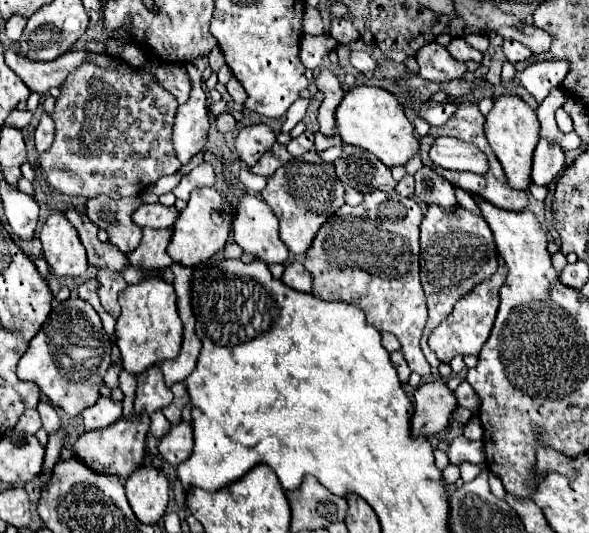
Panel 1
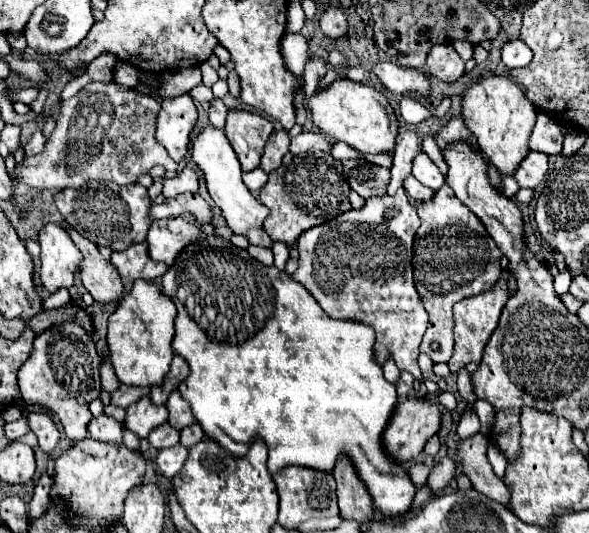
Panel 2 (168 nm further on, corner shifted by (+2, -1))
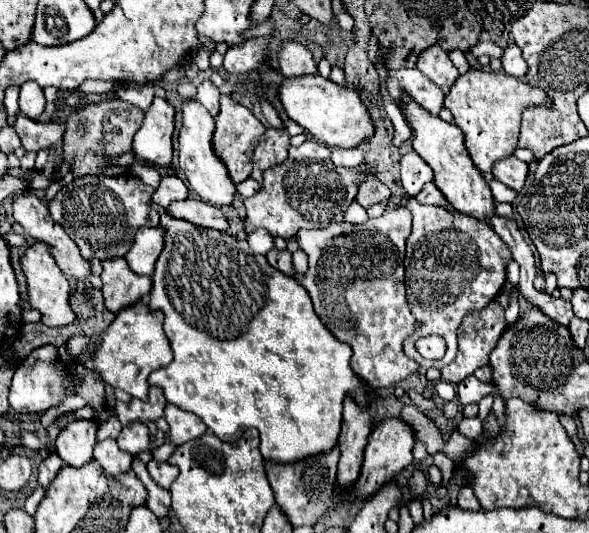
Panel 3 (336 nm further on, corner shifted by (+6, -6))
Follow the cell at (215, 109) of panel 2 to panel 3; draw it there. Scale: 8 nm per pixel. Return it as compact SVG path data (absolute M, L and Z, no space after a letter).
M202 80L198 84L198 96L196 96L196 100L202 102L212 116L218 114L218 108L220 108L218 106L218 98L220 98L220 90L210 80Z

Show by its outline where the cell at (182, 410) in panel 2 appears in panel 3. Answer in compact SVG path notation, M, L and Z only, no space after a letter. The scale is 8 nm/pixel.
M172 404L166 406L164 418L170 426L170 444L174 444L174 446L180 446L206 432L206 424L202 424L202 420L198 420L198 416L190 414L190 412L182 412L180 408L174 408Z

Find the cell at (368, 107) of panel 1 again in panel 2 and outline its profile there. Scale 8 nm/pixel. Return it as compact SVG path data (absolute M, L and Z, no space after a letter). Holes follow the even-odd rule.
M338 79L326 91L312 95L308 99L308 105L312 109L314 125L334 141L344 141L360 153L372 153L372 155L394 153L400 123L398 117L394 115L392 105L372 85L354 83L350 79ZM388 111L392 111L392 117Z

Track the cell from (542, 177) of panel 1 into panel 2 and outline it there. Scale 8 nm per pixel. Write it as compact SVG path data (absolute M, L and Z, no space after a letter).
M530 151L528 157L520 163L520 167L514 173L514 179L518 181L520 187L530 187L534 189L546 175L548 171L548 155L540 151Z

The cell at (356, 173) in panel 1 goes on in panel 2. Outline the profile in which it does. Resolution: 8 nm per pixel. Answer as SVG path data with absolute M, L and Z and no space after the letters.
M350 159L342 161L344 175L348 185L364 199L384 195L386 187L390 183L390 169L380 167L376 163L370 163L368 159Z

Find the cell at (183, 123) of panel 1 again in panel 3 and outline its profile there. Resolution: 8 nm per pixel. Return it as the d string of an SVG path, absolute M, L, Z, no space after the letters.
M154 98L134 136L134 156L156 166L168 166L172 162L172 132L174 108L164 98Z

